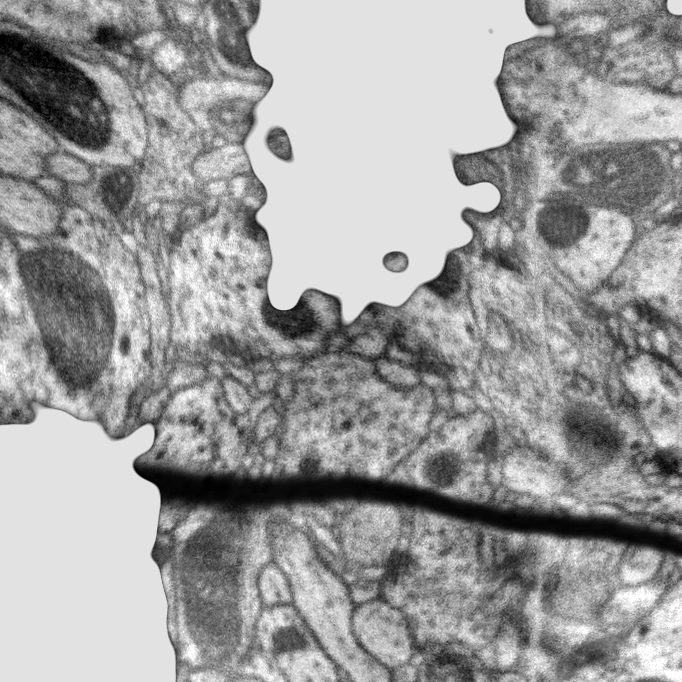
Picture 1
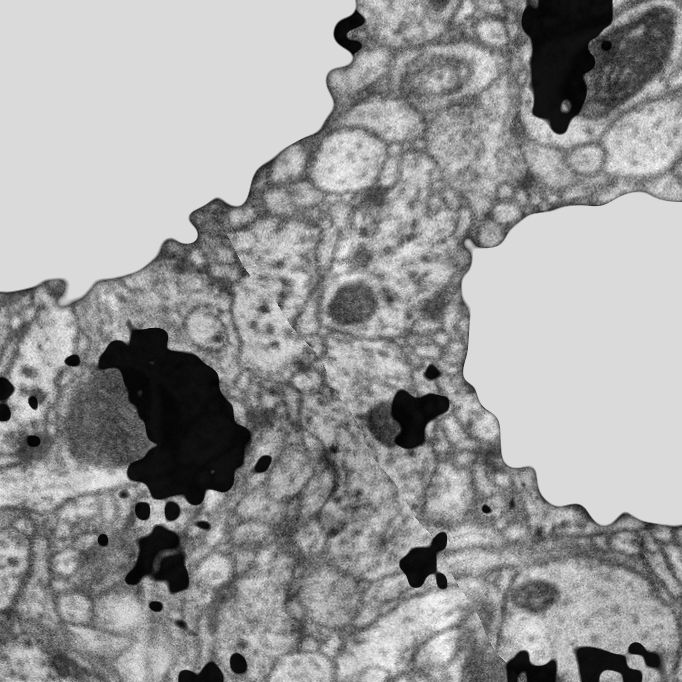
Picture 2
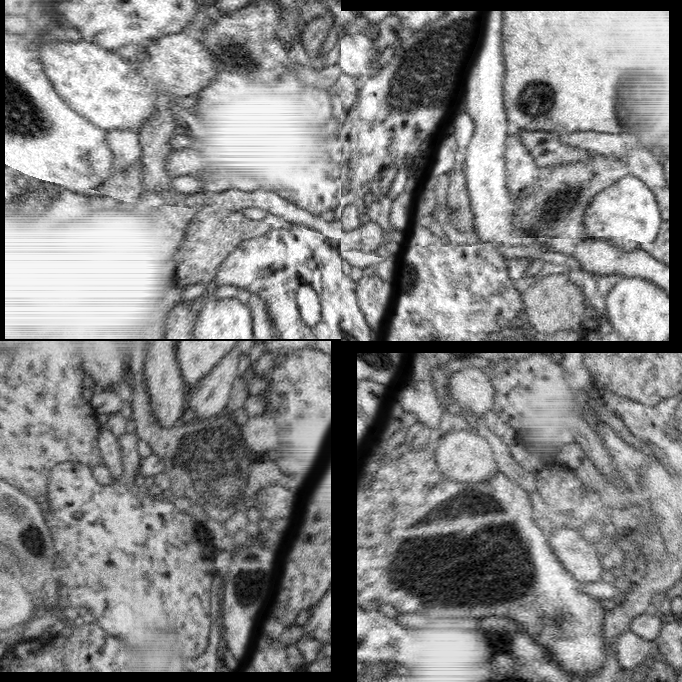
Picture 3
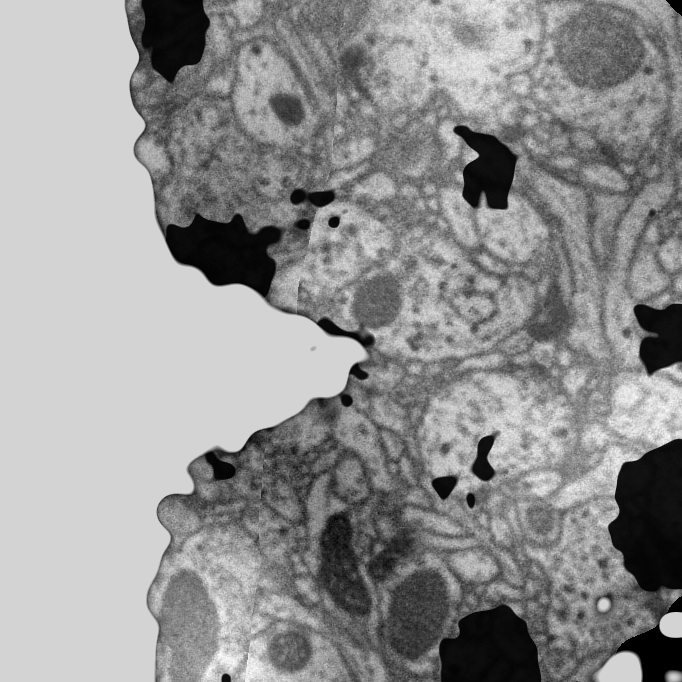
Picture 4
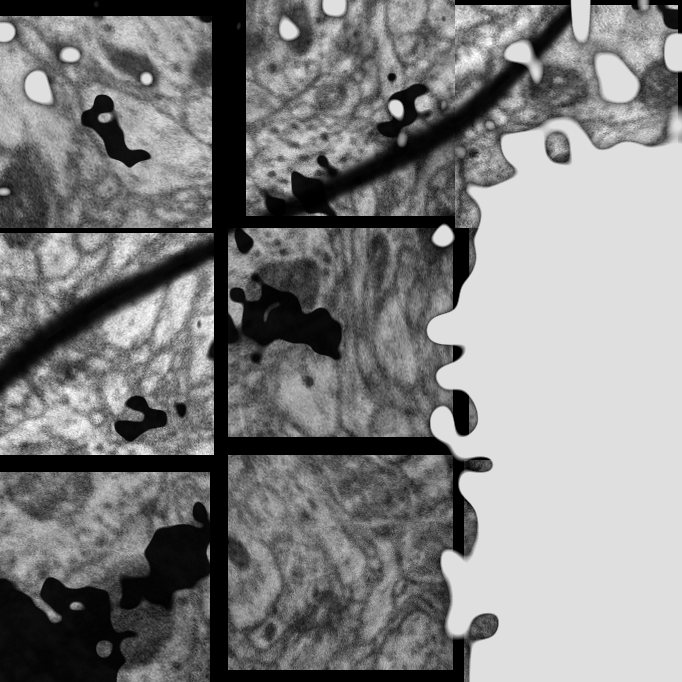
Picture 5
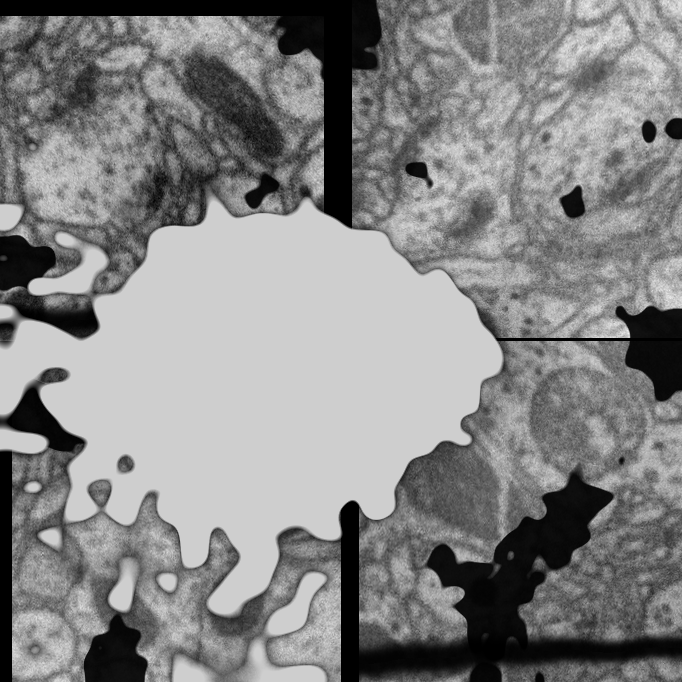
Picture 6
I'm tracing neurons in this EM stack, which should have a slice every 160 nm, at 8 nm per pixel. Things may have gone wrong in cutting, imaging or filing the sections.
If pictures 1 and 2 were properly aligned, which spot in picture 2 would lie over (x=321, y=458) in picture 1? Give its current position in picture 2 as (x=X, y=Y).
(x=374, y=416)

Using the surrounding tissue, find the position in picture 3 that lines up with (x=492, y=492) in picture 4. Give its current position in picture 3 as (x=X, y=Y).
(x=332, y=105)

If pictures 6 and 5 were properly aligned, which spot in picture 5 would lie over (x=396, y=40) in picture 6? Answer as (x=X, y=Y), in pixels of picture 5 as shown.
(x=400, y=594)

